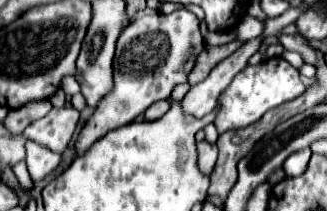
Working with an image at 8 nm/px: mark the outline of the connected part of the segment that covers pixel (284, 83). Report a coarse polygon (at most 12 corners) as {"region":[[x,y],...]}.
{"region":[[281,56],[249,64],[223,90],[219,134],[301,96]]}

